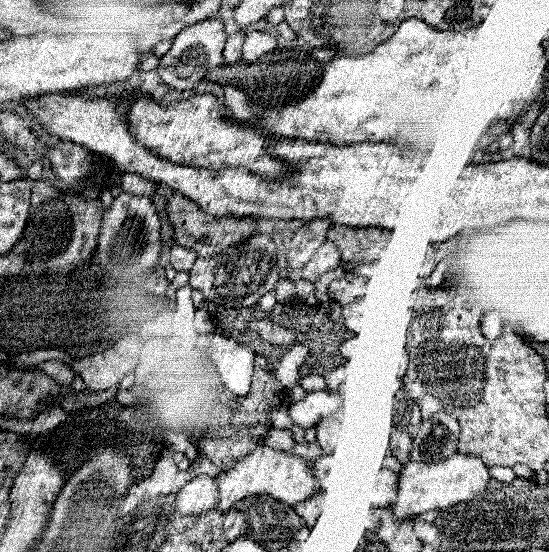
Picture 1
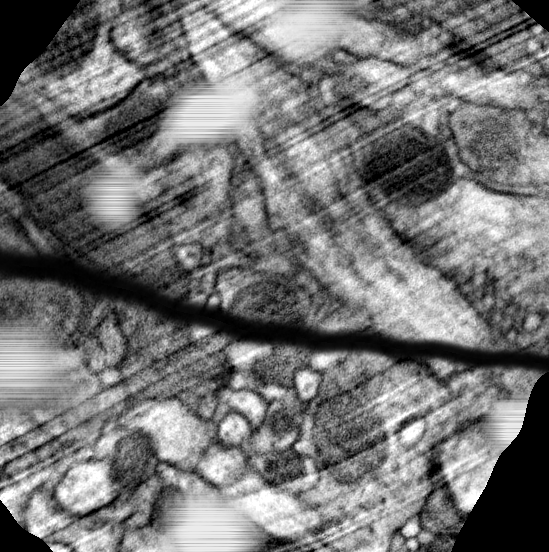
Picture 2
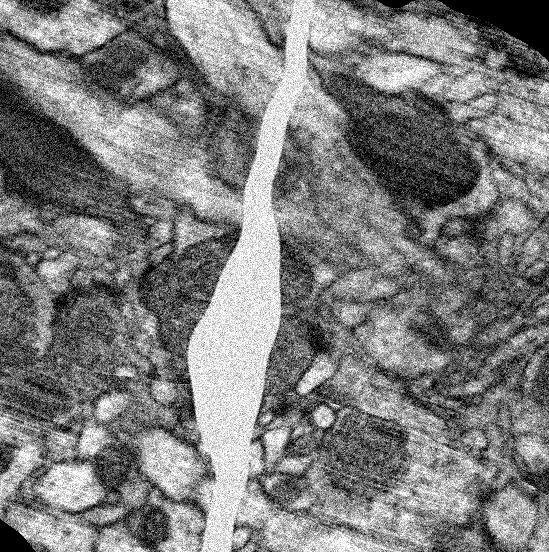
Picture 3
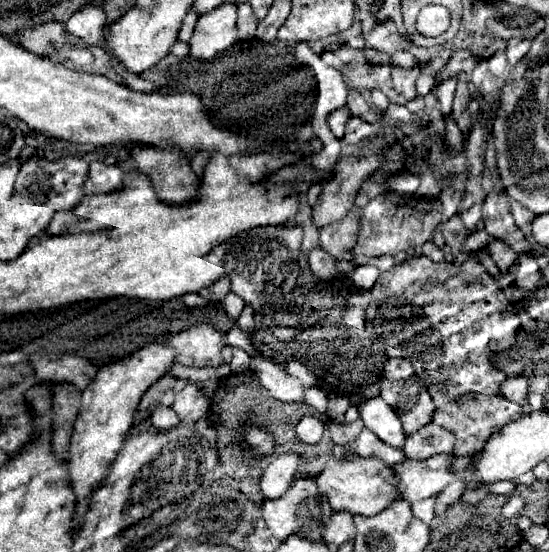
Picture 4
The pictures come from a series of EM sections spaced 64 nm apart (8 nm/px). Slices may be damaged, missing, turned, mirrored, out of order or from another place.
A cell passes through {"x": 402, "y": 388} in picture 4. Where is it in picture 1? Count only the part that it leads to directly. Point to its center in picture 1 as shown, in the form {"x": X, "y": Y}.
{"x": 402, "y": 416}

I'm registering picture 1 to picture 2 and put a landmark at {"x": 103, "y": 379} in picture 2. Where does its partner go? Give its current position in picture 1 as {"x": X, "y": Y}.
{"x": 191, "y": 474}

